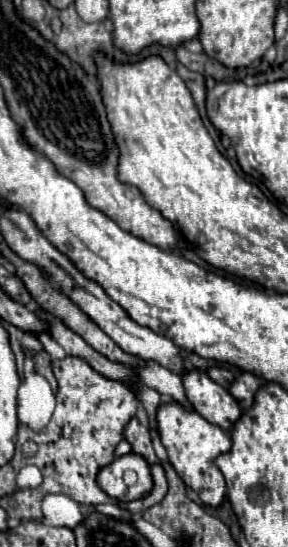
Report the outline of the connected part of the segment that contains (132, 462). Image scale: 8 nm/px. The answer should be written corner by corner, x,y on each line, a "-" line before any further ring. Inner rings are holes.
125,454
115,458
109,466
101,468
97,474
97,484
101,490
105,490
107,496
117,498
121,502
131,502
131,500
143,500
151,488
153,488
153,478
151,478
151,466
141,458
141,454
-
127,470
133,470
137,474
135,486
125,486
123,474

